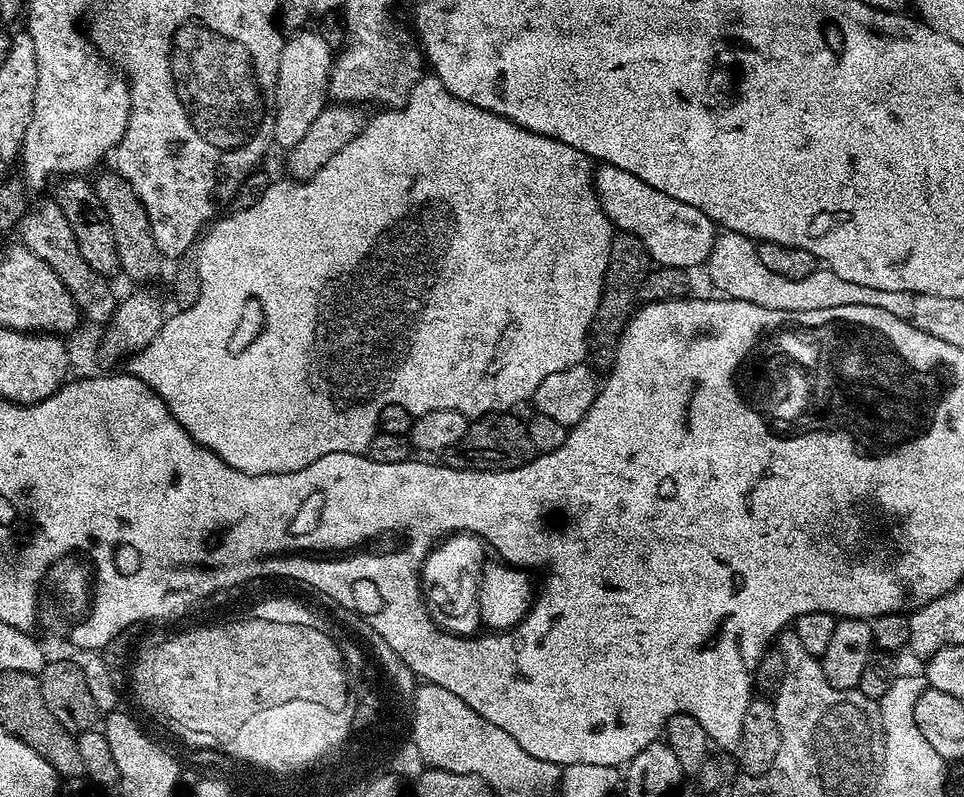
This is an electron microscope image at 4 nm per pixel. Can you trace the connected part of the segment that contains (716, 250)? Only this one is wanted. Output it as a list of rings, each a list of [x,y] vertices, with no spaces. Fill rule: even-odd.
[[[724,230],[717,235],[706,261],[707,268],[708,280],[720,291],[717,293],[721,297],[766,306],[766,310],[830,310],[830,306],[878,306],[878,310],[890,310],[894,318],[906,321],[911,321],[914,314],[913,293],[870,290],[870,286],[838,278],[838,274],[834,274],[827,266],[817,267],[810,278],[782,278],[782,274],[766,270],[766,265],[758,258],[753,240],[737,232]]]

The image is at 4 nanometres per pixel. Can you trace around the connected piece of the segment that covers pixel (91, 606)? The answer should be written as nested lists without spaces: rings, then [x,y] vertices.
[[[71,544],[52,561],[44,564],[44,573],[38,577],[36,592],[32,592],[32,621],[30,648],[39,650],[50,658],[50,636],[52,626],[68,630],[68,626],[90,624],[96,612],[96,600],[100,600],[100,564],[92,556],[90,546]]]

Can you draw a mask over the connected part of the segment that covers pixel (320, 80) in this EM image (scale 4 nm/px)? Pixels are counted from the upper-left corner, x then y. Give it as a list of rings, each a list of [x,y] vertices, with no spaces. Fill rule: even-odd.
[[[303,28],[295,31],[285,41],[279,58],[278,82],[275,83],[275,138],[281,149],[287,150],[298,144],[310,130],[311,123],[326,107],[327,84],[332,71],[334,50],[320,34]]]

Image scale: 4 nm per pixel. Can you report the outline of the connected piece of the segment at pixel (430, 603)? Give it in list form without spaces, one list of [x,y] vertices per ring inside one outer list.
[[[444,528],[425,536],[420,564],[416,564],[416,596],[420,599],[420,608],[424,608],[428,624],[432,624],[440,636],[465,636],[472,640],[481,635],[480,603],[484,600],[484,583],[492,576],[492,564],[488,561],[488,556],[492,555],[488,536],[484,536],[484,532],[476,532],[476,528]]]

